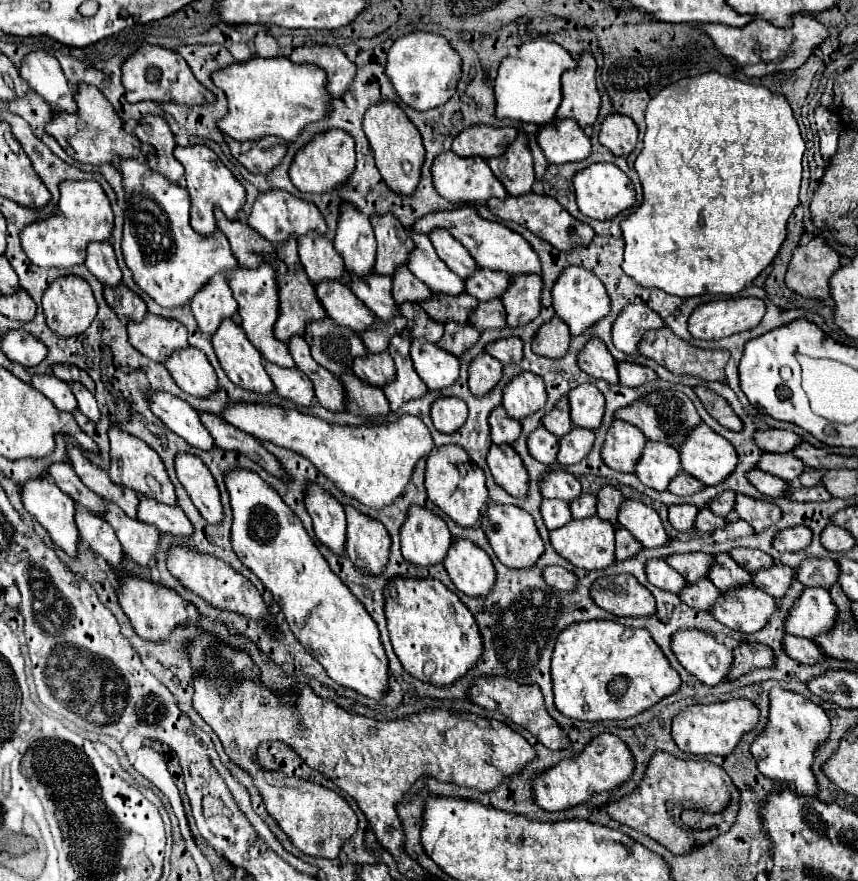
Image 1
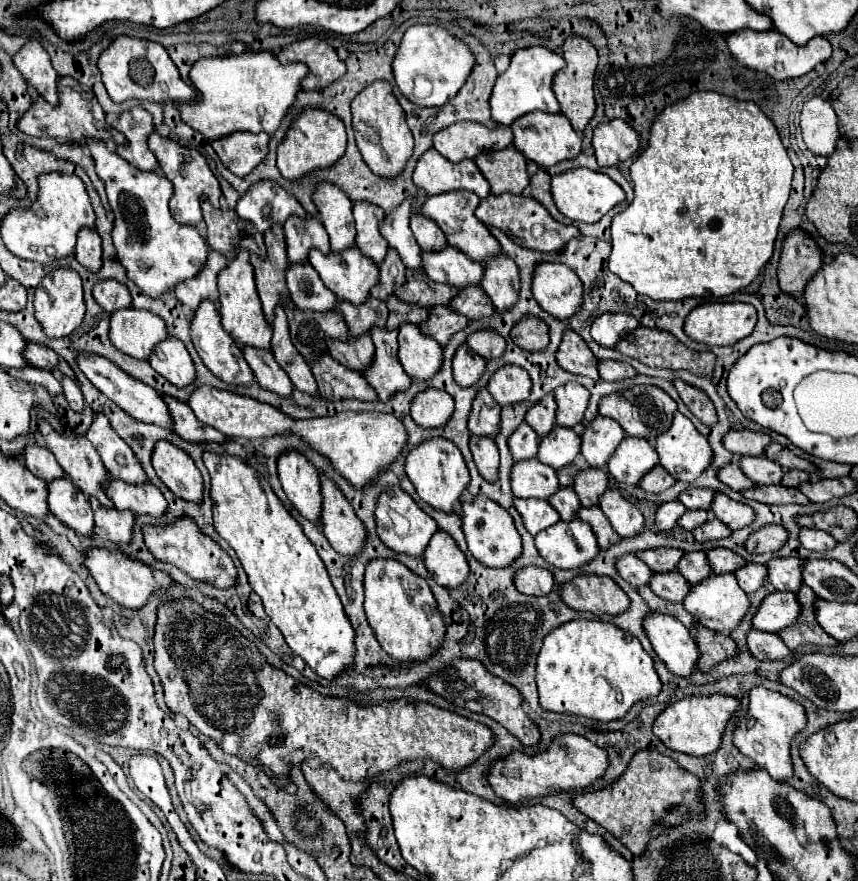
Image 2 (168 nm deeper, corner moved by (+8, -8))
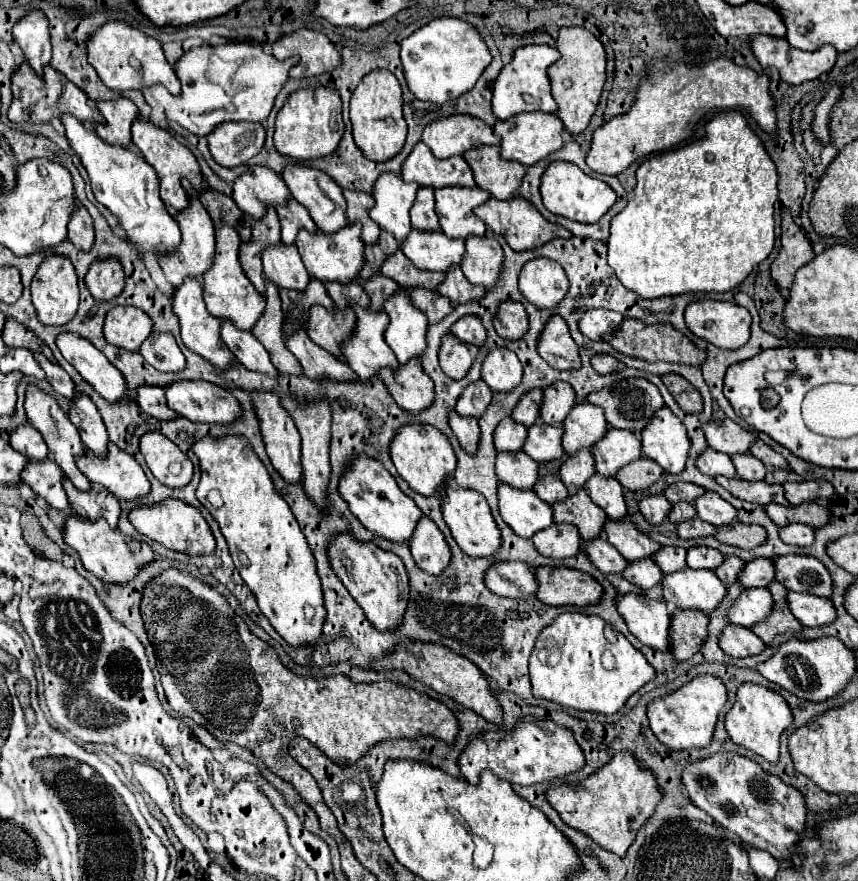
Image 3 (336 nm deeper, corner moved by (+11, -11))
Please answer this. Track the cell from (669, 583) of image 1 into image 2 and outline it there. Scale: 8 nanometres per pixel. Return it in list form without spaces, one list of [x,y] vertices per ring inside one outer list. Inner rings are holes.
[[[625,554],[623,558],[619,558],[617,570],[619,570],[621,578],[627,580],[635,588],[647,586],[651,582],[651,578],[653,578],[653,570],[647,568],[635,554]]]

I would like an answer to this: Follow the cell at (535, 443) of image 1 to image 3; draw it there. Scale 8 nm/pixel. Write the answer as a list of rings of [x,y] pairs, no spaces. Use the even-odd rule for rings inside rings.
[[[506,417],[498,423],[494,431],[494,447],[498,451],[520,451],[526,441],[526,427],[516,423],[512,417]]]

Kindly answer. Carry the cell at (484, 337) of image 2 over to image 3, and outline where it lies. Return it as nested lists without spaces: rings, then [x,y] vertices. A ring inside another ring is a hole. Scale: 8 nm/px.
[[[464,315],[460,317],[454,325],[452,325],[452,333],[460,339],[460,341],[466,341],[466,343],[472,343],[476,347],[480,347],[484,343],[484,325],[480,321],[478,315]]]

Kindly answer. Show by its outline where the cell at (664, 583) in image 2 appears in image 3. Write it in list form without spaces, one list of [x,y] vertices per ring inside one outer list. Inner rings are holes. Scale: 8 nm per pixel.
[[[640,559],[640,561],[628,563],[628,567],[622,571],[622,577],[630,581],[632,585],[648,591],[660,583],[662,573],[660,573],[660,567],[652,559]]]

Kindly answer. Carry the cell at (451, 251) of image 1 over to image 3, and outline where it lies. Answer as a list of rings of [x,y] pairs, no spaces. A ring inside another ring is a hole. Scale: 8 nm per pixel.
[[[432,187],[418,189],[416,201],[410,209],[410,217],[412,217],[412,227],[416,227],[416,229],[422,229],[422,231],[440,229],[438,215],[434,211],[434,189]]]

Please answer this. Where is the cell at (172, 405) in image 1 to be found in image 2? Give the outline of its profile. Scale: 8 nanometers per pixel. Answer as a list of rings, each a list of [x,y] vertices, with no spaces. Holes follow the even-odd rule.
[[[77,354],[77,362],[79,362],[81,372],[91,380],[91,384],[95,388],[99,388],[117,406],[121,406],[129,416],[137,418],[139,422],[147,422],[147,424],[155,424],[159,428],[173,430],[171,412],[169,412],[163,396],[157,390],[153,390],[151,386],[147,386],[147,384],[143,384],[143,382],[127,376],[121,368],[117,368],[115,364],[111,364],[105,358],[99,358],[99,356],[93,356],[93,354]]]

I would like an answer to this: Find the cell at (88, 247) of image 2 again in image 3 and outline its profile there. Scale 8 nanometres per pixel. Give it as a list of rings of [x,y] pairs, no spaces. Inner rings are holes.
[[[76,201],[76,209],[68,221],[68,239],[82,251],[90,251],[94,243],[94,227],[92,217],[82,203]]]

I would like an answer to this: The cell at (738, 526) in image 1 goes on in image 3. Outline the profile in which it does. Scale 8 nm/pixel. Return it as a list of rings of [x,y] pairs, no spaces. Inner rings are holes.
[[[698,517],[690,519],[690,521],[680,521],[676,523],[676,533],[678,537],[682,539],[694,539],[694,537],[710,537],[716,533],[716,527],[706,523],[706,521],[700,521]]]

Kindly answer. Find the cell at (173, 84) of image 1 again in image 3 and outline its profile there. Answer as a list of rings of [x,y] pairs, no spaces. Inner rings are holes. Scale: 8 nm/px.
[[[108,21],[92,33],[92,37],[88,39],[88,61],[92,61],[92,67],[98,71],[108,89],[128,91],[164,83],[172,95],[180,93],[180,81],[172,65],[164,57],[162,45],[154,37],[148,37],[140,29],[128,25],[126,21]]]

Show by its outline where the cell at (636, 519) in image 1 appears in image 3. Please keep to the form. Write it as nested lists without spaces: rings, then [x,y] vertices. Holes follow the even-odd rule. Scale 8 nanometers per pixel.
[[[594,473],[588,481],[586,481],[586,491],[590,495],[590,499],[602,507],[606,511],[606,515],[614,521],[624,519],[626,513],[626,503],[622,497],[622,487],[614,477],[604,477],[600,473]]]

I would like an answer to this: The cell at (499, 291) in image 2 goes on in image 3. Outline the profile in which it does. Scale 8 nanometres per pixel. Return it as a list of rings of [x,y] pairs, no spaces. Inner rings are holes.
[[[466,237],[466,253],[460,267],[470,283],[490,289],[500,273],[500,261],[504,261],[504,253],[494,237]]]

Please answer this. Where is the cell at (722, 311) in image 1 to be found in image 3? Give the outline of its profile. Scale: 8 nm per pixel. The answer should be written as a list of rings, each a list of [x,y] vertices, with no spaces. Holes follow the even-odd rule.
[[[698,299],[686,307],[688,329],[720,347],[720,349],[740,349],[750,339],[750,313],[730,301]]]

